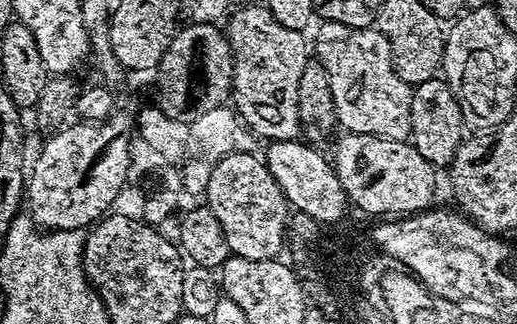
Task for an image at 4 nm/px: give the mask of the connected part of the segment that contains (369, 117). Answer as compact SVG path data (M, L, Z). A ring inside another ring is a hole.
M322 22L317 31L317 47L315 43L316 62L327 69L327 77L331 77L331 97L335 97L337 122L346 132L354 135L374 135L384 139L410 138L411 129L411 97L413 87L399 73L395 73L391 45L383 33L373 27L348 27L338 23Z

